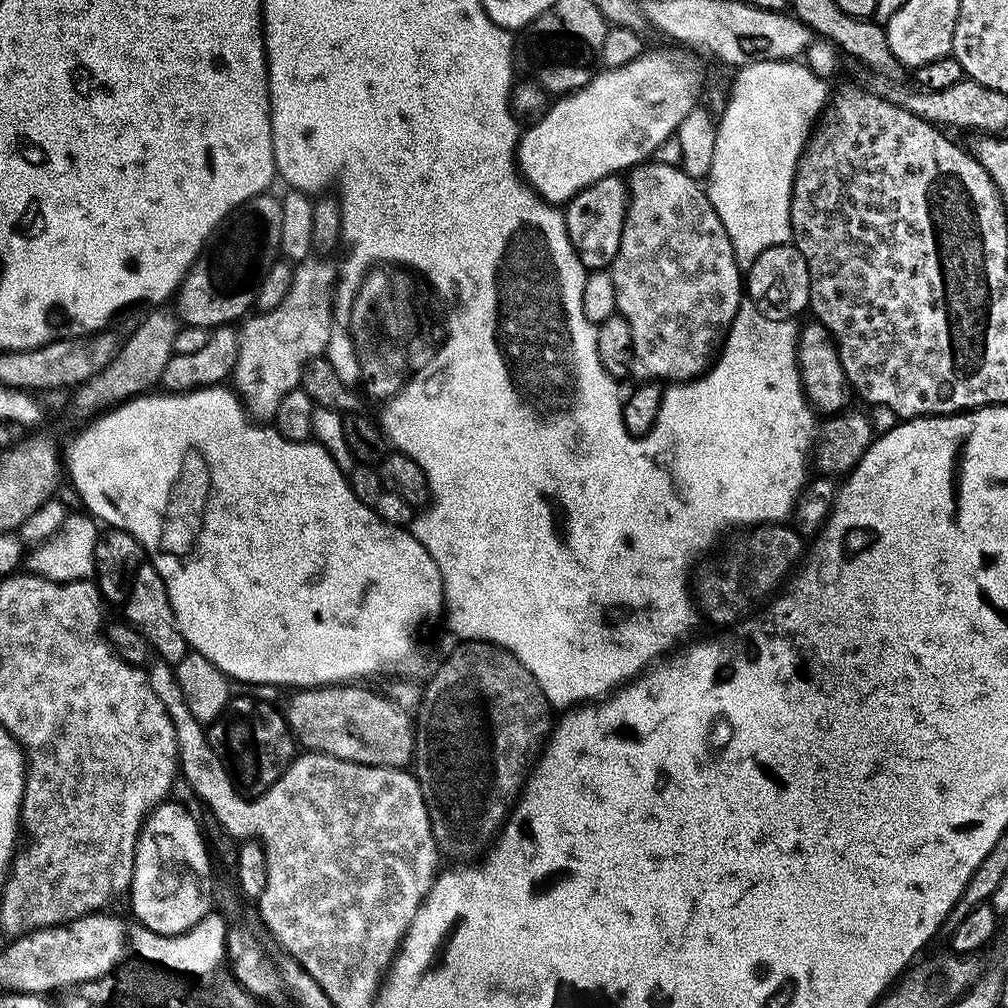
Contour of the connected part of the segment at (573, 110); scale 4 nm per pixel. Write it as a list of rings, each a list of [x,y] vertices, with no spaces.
[[[645,50],[634,62],[621,68],[600,70],[591,82],[577,92],[561,95],[560,100],[549,107],[542,119],[523,133],[516,150],[518,171],[526,183],[543,200],[557,206],[567,205],[573,196],[598,182],[603,176],[623,173],[643,164],[662,146],[673,139],[680,128],[682,118],[701,103],[700,91],[704,88],[704,76],[692,69],[690,61],[680,52],[652,52]]]

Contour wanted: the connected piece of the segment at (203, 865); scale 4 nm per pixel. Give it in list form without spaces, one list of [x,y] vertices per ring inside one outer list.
[[[174,801],[160,804],[144,820],[135,846],[134,874],[128,891],[139,925],[163,936],[188,932],[213,907],[214,876],[209,847],[207,850],[193,814]]]

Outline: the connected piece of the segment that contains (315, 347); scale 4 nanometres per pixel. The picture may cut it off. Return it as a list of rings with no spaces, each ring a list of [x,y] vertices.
[[[313,254],[308,259],[299,261],[292,273],[292,285],[290,294],[286,294],[286,302],[282,302],[282,306],[269,312],[249,315],[239,325],[240,349],[234,373],[234,381],[236,380],[234,388],[247,408],[248,415],[257,421],[271,421],[276,415],[278,406],[282,406],[282,398],[286,398],[290,390],[301,387],[300,375],[303,374],[304,367],[315,356],[323,357],[328,351],[334,323],[334,285],[338,280],[337,265],[335,263],[332,265],[330,260]]]

